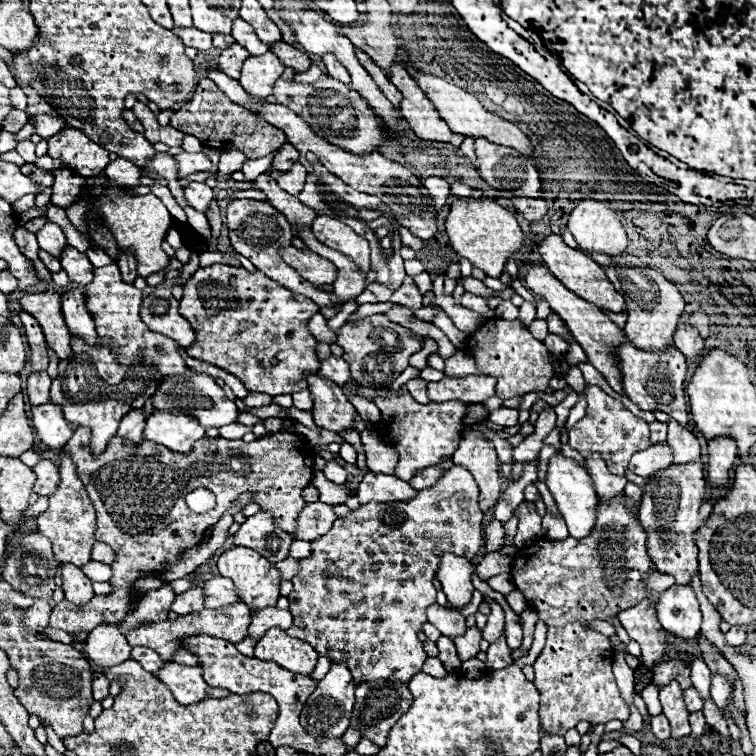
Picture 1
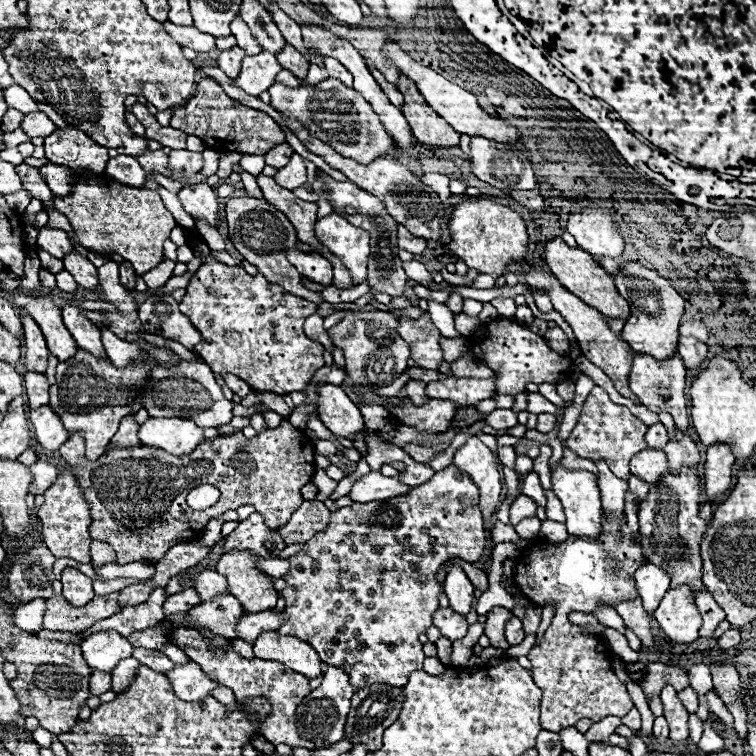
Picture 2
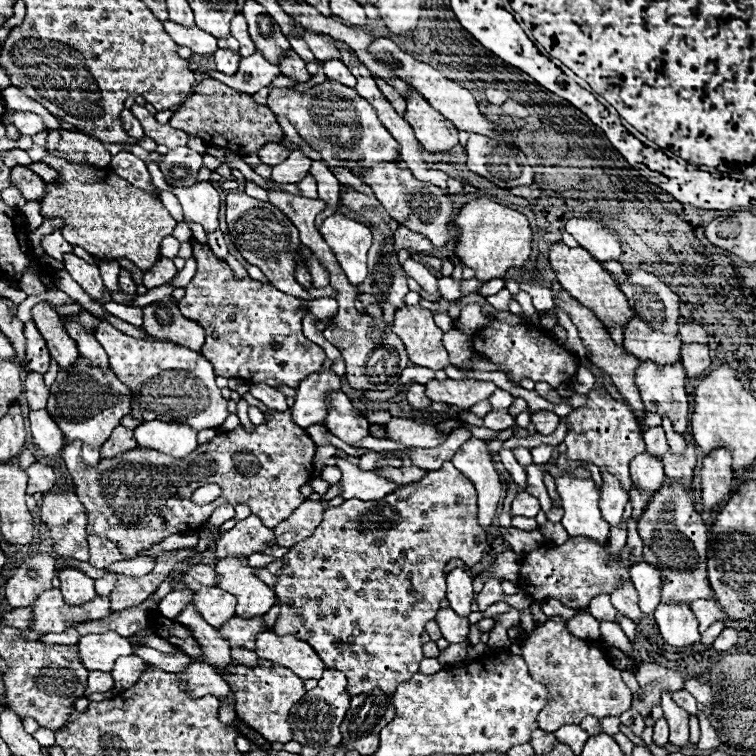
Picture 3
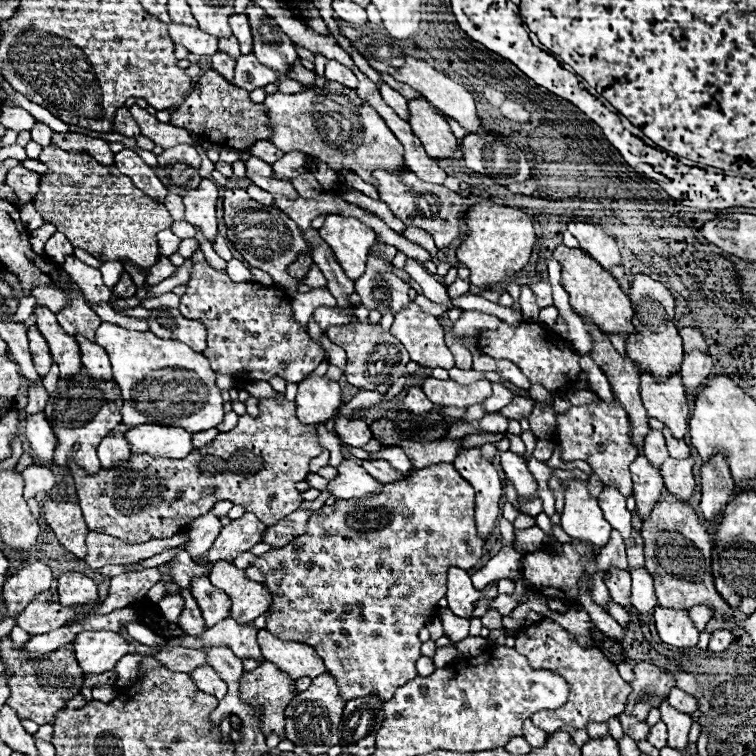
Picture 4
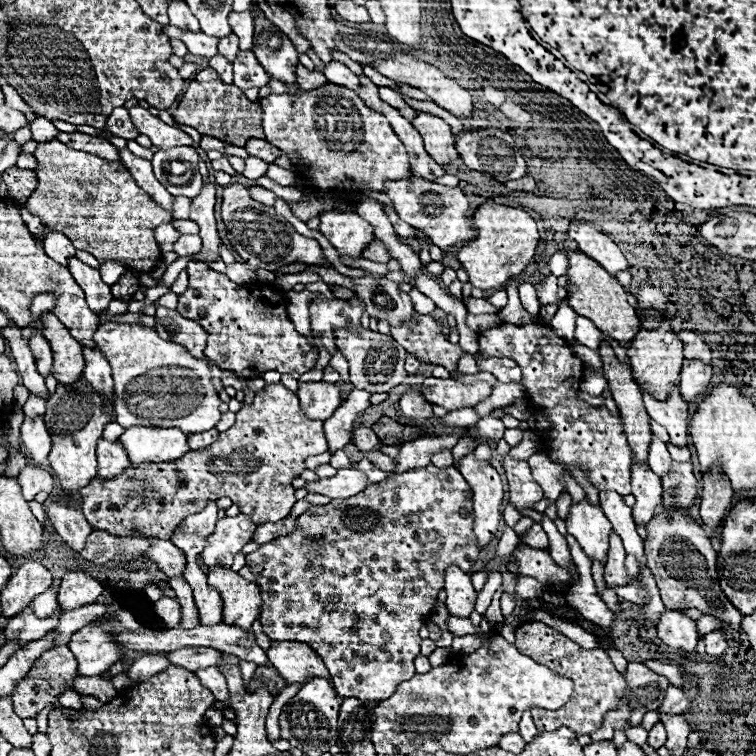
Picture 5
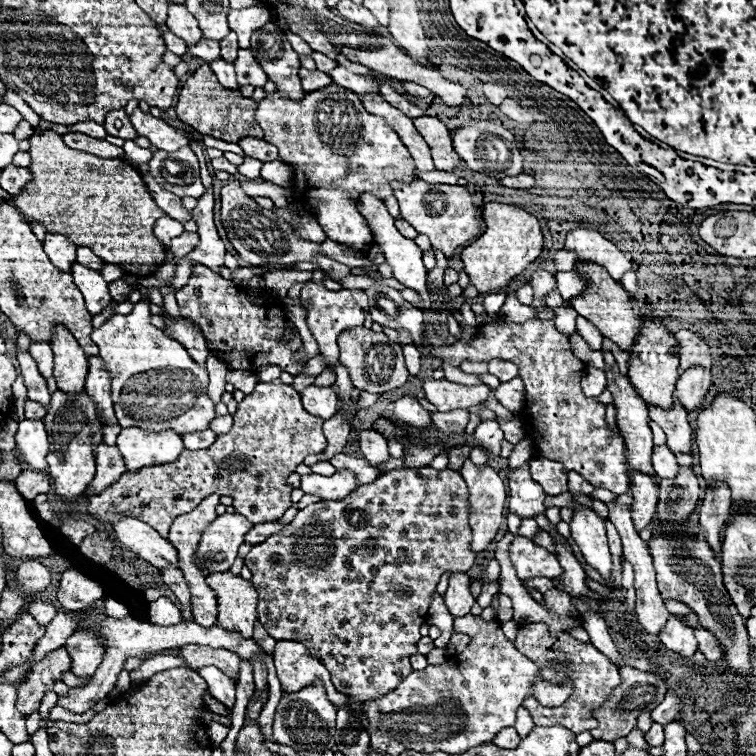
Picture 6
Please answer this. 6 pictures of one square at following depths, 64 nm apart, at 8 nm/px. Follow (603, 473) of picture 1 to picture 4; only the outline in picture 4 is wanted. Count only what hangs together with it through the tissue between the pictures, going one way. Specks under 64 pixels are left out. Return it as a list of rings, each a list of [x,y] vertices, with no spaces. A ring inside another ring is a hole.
[[[604,488],[602,494],[598,496],[598,504],[604,512],[604,518],[612,524],[612,528],[616,528],[622,534],[626,548],[634,546],[632,512],[626,508],[626,498],[620,496],[620,492],[616,492],[616,488]]]

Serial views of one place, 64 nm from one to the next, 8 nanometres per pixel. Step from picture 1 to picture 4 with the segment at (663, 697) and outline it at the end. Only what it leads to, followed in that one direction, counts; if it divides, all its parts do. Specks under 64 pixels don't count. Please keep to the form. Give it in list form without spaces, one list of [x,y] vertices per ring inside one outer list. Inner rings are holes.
[[[664,700],[660,704],[662,722],[668,726],[668,746],[682,752],[688,746],[688,732],[692,726],[692,720],[684,712],[676,712],[674,708],[668,708],[668,702]]]

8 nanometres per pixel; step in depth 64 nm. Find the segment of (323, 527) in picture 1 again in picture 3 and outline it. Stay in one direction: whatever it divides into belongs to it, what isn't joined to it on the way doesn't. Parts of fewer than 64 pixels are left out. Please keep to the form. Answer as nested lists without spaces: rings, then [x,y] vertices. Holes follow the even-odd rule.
[[[304,500],[290,516],[288,520],[282,520],[274,530],[274,542],[278,546],[292,546],[296,544],[296,540],[304,540],[308,536],[312,536],[312,528],[316,528],[316,524],[320,524],[320,516],[324,512],[324,504],[320,502],[312,502],[312,500]]]

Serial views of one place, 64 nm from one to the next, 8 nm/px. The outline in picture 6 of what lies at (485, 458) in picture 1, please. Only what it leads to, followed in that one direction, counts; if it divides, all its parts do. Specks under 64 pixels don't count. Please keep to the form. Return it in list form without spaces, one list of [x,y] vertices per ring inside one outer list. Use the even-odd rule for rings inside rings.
[[[470,460],[464,462],[462,470],[460,470],[464,482],[468,484],[468,490],[470,490],[470,496],[468,496],[468,524],[472,528],[472,542],[470,542],[470,548],[472,552],[482,552],[486,550],[486,546],[494,540],[500,524],[502,524],[502,518],[504,518],[504,502],[506,502],[506,488],[504,488],[504,482],[502,478],[498,476],[498,472],[490,466],[476,466],[472,464]]]

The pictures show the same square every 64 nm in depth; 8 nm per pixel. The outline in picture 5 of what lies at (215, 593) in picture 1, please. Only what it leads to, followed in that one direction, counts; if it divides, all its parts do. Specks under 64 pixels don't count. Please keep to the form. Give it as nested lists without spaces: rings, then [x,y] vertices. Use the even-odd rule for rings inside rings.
[[[132,532],[130,536],[124,536],[124,538],[148,540],[150,548],[144,552],[144,558],[152,560],[154,564],[158,564],[160,572],[164,572],[166,576],[182,576],[186,558],[170,540],[162,540],[162,538],[154,538],[154,536],[142,538],[142,536],[136,536],[136,532]]]

